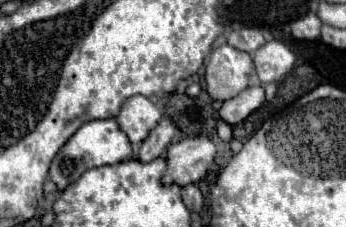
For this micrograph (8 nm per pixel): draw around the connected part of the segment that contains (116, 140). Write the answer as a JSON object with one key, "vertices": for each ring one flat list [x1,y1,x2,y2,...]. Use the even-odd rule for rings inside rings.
{"vertices":[[106,118,106,120,90,120,86,124,82,124,72,138,60,148,60,152,54,156,52,164,50,164,50,180,56,184,58,192,62,192,64,188,68,188,70,184,74,184,86,170,90,168,98,168,98,166,106,166,106,164,118,164,118,162,126,162,132,158,132,146,128,136,120,130,116,118]]}

